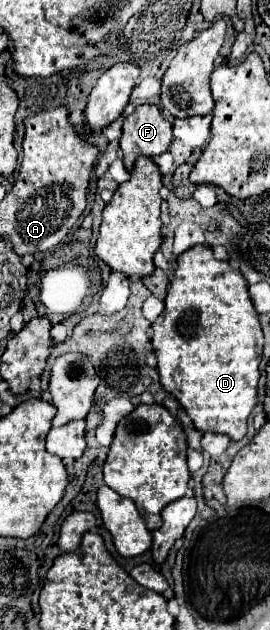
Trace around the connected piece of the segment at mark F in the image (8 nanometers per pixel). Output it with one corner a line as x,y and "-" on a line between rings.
141,104
123,120
121,152
127,170
133,170
137,156
155,156
169,148
173,140
171,122
153,104

